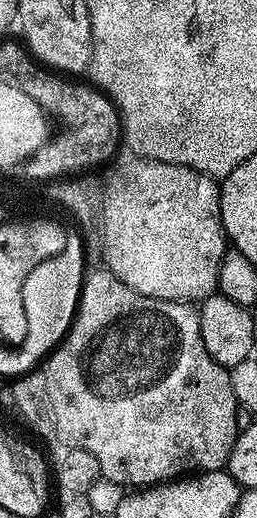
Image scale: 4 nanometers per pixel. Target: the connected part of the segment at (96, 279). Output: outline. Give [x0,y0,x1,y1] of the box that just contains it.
[43,269,238,489]

